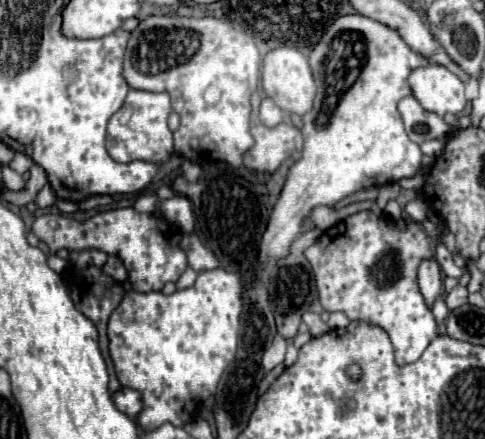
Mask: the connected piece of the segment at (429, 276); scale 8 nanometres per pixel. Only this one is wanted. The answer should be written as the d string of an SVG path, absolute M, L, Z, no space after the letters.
M434 258L424 260L420 264L418 284L420 284L420 292L424 294L428 306L432 306L434 300L440 296L440 290L442 290L442 270Z

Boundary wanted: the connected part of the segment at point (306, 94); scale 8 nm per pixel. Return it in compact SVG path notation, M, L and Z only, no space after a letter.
M288 46L270 50L264 56L264 64L262 64L262 88L266 96L272 98L284 112L296 112L300 116L308 112L314 102L316 84L314 84L306 56L298 48L288 48Z

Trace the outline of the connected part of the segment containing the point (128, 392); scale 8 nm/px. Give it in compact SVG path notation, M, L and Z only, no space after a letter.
M122 388L120 392L116 392L114 402L116 402L116 408L120 408L120 412L124 412L130 418L136 418L140 414L142 396L132 388Z

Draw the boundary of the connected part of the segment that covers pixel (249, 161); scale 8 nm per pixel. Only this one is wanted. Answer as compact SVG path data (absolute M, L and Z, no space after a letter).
M252 96L252 118L250 130L254 136L254 146L244 154L244 166L256 172L274 172L286 158L290 158L292 150L302 148L302 134L290 122L282 122L274 128L268 128L258 118L262 96Z

